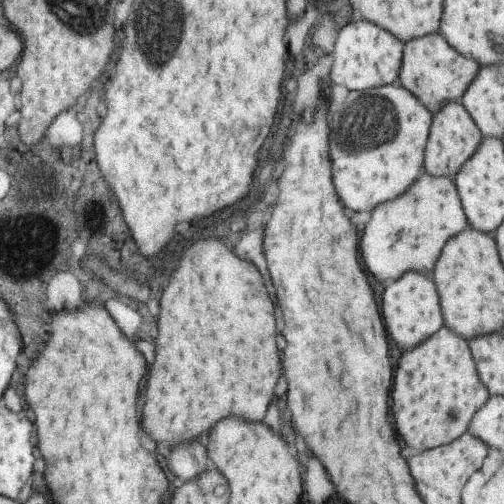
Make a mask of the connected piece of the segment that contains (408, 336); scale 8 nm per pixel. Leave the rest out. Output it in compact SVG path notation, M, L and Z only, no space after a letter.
M410 271L397 281L390 282L390 286L386 286L386 290L382 294L382 310L386 310L386 322L390 322L390 338L394 338L394 342L400 350L412 350L414 346L428 341L434 333L437 333L443 327L439 296L435 282L429 274Z

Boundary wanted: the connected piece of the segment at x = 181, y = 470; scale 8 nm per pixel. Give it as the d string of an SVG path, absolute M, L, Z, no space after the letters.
M193 439L190 443L182 443L176 446L170 456L168 456L168 464L170 470L180 476L182 480L192 480L198 474L202 474L208 468L208 456L206 456L206 448Z

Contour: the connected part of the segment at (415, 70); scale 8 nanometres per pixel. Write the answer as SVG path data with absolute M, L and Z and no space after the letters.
M439 32L420 37L404 44L404 60L401 62L400 81L402 87L414 90L418 100L435 115L444 104L459 101L480 72L476 60L458 52Z

